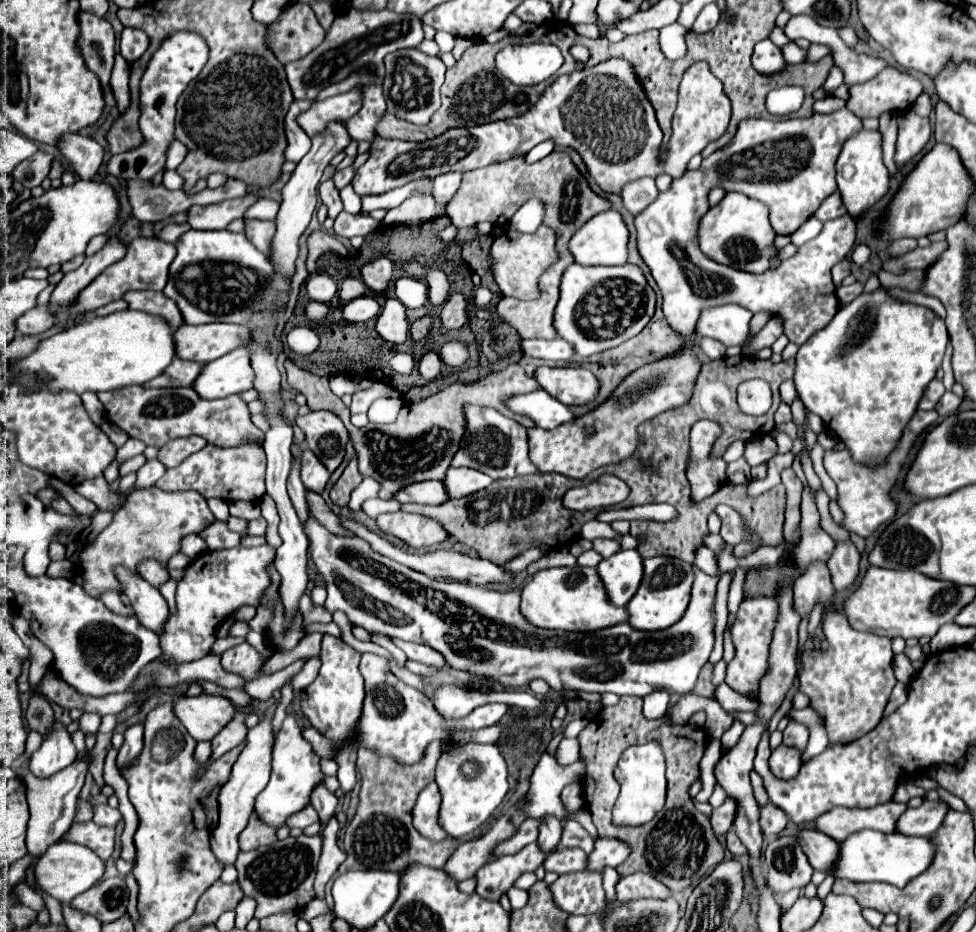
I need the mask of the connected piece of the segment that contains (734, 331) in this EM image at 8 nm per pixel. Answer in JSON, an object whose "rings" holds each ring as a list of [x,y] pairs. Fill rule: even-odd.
{"rings":[[[722,304],[714,308],[704,308],[698,318],[698,334],[720,340],[726,346],[740,346],[750,328],[752,312],[738,304]]]}

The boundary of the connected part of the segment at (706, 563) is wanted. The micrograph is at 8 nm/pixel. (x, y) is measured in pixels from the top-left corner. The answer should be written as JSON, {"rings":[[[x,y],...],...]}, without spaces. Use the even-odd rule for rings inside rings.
{"rings":[[[698,546],[698,548],[694,550],[694,564],[696,564],[698,568],[702,568],[702,572],[706,572],[706,574],[710,574],[710,576],[720,574],[720,572],[718,572],[718,566],[716,566],[716,556],[714,556],[712,550],[706,548],[706,546]]]}

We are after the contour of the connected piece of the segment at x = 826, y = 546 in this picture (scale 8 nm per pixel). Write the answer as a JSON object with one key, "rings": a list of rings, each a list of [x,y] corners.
{"rings":[[[800,452],[795,455],[792,468],[796,476],[804,482],[804,494],[802,494],[802,506],[800,506],[802,508],[802,522],[800,522],[802,542],[794,552],[800,572],[804,572],[804,568],[806,568],[806,564],[810,564],[810,560],[828,560],[830,558],[830,550],[834,550],[834,540],[820,526],[820,514],[810,496],[808,482],[804,478]]]}

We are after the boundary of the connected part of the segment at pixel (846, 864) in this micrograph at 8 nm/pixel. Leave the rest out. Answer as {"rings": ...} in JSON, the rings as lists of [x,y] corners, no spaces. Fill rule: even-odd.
{"rings":[[[860,830],[840,842],[838,860],[834,862],[830,876],[846,878],[852,882],[890,882],[902,888],[930,866],[932,856],[934,844],[928,838],[910,838],[898,832],[882,834],[874,830]]]}

